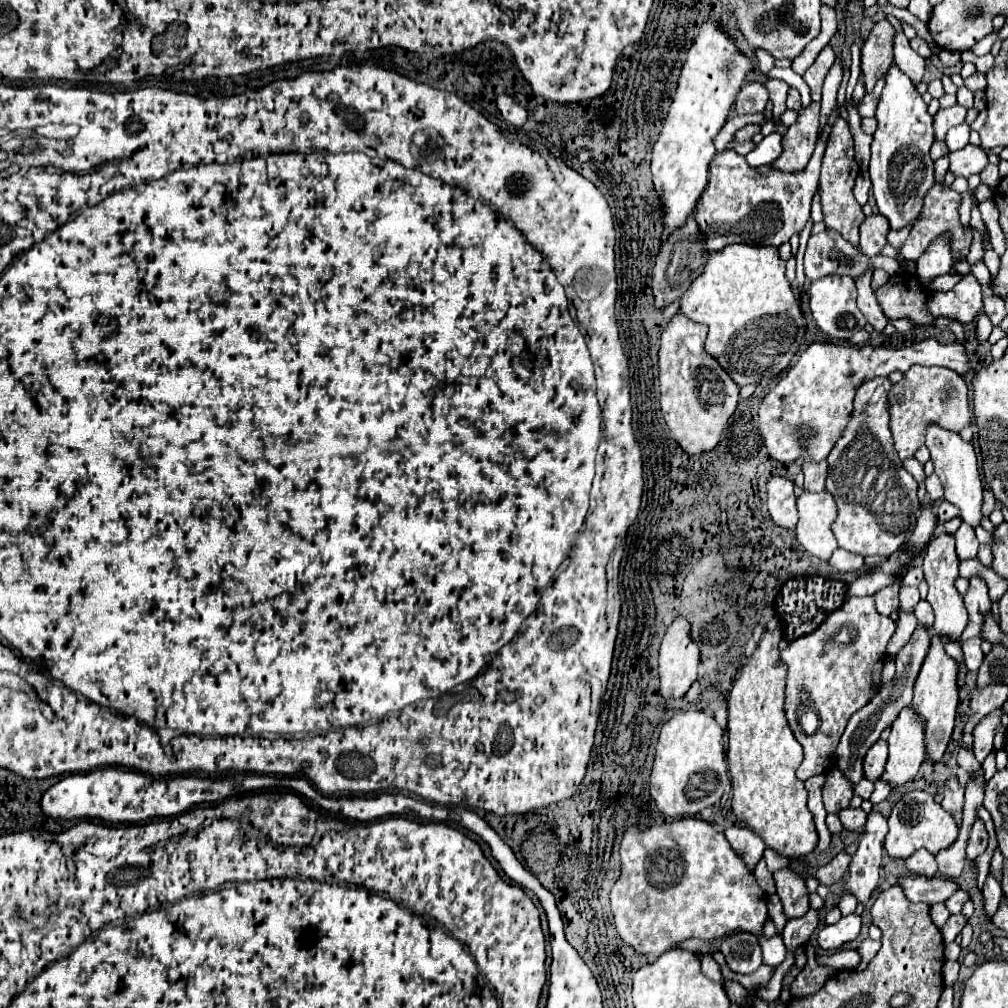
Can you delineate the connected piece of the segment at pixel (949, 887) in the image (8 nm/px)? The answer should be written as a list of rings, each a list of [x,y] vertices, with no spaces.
[[[906,875],[898,877],[898,885],[904,889],[904,895],[912,903],[944,903],[952,893],[958,891],[958,885],[942,879],[938,875],[934,877],[920,877],[920,875]]]

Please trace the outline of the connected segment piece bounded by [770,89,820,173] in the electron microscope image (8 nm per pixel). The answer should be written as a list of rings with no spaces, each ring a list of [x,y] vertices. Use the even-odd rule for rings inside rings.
[[[798,89],[788,91],[788,109],[798,113],[796,123],[788,127],[787,133],[782,137],[782,155],[770,165],[784,173],[800,173],[806,169],[812,149],[818,138],[818,111],[820,103],[810,103],[802,107]]]

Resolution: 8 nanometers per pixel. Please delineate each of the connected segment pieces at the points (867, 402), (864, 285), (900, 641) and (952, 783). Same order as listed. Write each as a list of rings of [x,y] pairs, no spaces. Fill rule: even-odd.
[[[876,377],[874,381],[866,381],[856,397],[854,397],[854,409],[850,415],[848,425],[842,431],[842,437],[834,445],[834,449],[828,455],[828,479],[826,479],[826,491],[832,493],[838,515],[832,523],[834,537],[838,541],[838,547],[858,553],[858,555],[882,555],[890,557],[908,541],[916,527],[916,515],[920,511],[920,501],[916,495],[918,483],[916,479],[902,467],[900,457],[896,457],[896,449],[892,445],[892,433],[888,427],[888,391],[892,383],[886,377]]]
[[[864,273],[860,277],[856,277],[856,289],[858,289],[858,309],[864,313],[866,321],[876,329],[876,331],[882,331],[888,323],[886,315],[882,313],[878,301],[876,301],[876,295],[870,287],[870,281],[872,281],[872,275],[870,273]]]
[[[902,607],[898,609],[898,621],[896,621],[896,633],[892,635],[892,641],[888,641],[888,659],[894,659],[896,653],[900,651],[900,647],[904,645],[904,641],[910,639],[912,631],[916,629],[918,621],[916,621],[916,615],[914,613],[908,613],[904,611]]]
[[[956,777],[946,779],[942,807],[944,807],[948,813],[960,817],[960,813],[962,813],[962,805],[964,805],[964,785],[960,785],[960,781],[958,781]]]

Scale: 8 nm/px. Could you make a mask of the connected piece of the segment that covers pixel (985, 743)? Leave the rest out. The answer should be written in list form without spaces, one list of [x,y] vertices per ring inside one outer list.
[[[996,709],[990,715],[986,715],[974,729],[974,755],[978,763],[982,763],[984,757],[994,749],[992,739],[994,739],[994,729],[1000,725],[1000,717],[1002,709]]]

